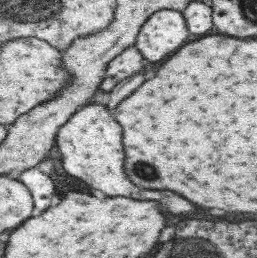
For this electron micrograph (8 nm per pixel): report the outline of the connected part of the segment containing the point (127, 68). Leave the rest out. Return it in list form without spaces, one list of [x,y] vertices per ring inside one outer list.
[[[135,45],[126,47],[120,55],[116,55],[114,59],[108,61],[104,77],[99,83],[100,91],[108,93],[116,83],[130,77],[134,71],[138,71],[142,67],[142,63],[146,63],[146,61],[142,61],[142,56],[138,53]]]

